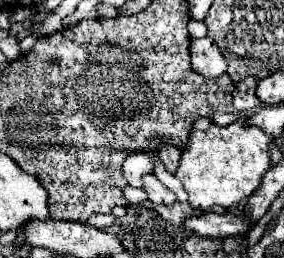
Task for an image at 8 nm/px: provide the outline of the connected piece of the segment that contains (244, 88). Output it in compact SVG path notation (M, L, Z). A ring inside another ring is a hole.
M253 76L243 78L241 82L237 82L237 88L233 92L233 104L237 112L251 112L259 106L257 100L257 80L253 80Z

